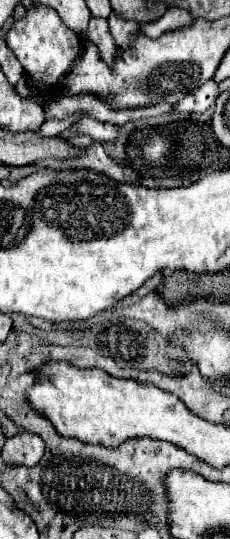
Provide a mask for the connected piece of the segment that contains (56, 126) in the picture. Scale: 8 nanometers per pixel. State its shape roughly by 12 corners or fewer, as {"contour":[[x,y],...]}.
{"contour":[[80,114],[68,120],[46,120],[36,136],[58,136]]}

